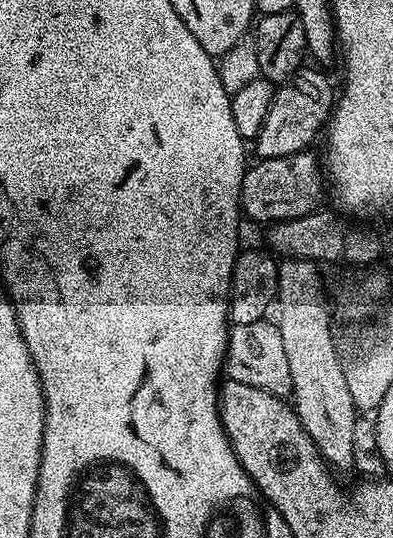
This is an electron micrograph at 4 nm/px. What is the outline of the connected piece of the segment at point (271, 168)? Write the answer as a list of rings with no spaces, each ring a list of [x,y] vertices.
[[[311,149],[298,152],[294,156],[282,156],[281,158],[262,158],[255,164],[249,165],[244,172],[242,188],[240,189],[240,208],[245,215],[248,214],[256,222],[271,224],[273,222],[284,222],[288,218],[301,218],[313,213],[317,209],[316,201],[320,198],[320,178],[322,182],[322,166],[316,163]]]

